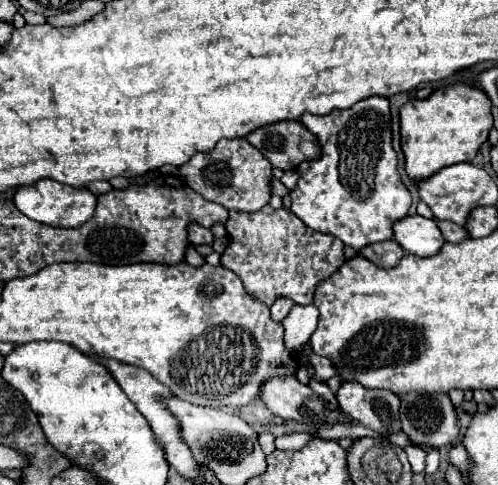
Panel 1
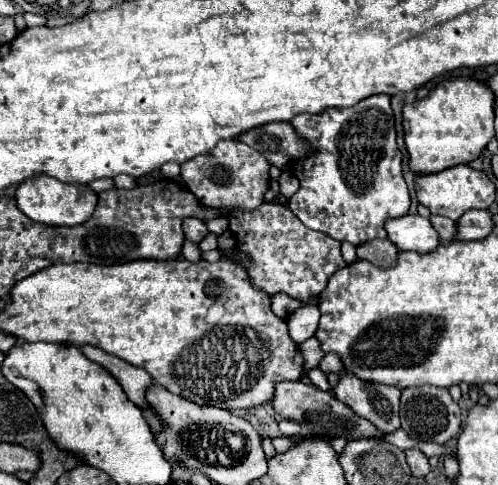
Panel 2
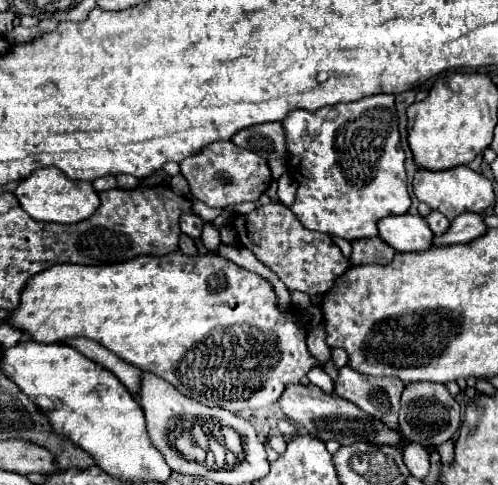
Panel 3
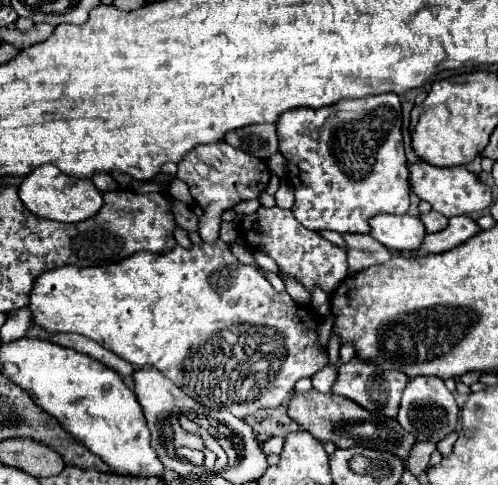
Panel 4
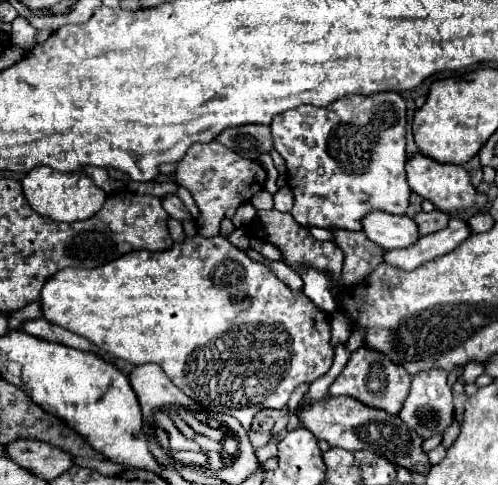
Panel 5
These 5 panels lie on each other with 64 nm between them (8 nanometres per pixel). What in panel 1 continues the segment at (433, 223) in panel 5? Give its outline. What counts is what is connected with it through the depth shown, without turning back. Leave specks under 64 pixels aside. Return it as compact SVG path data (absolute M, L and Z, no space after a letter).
M440 220L438 226L440 226L440 230L442 230L442 234L448 242L462 242L462 240L468 238L468 230L464 226L458 226L458 224L452 224L452 222L446 222L446 220L444 222Z

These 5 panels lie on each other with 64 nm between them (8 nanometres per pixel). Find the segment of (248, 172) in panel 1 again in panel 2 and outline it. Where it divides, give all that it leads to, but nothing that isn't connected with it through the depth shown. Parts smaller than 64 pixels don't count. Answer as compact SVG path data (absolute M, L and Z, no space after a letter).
M220 140L212 152L194 156L182 164L182 180L194 192L194 196L212 208L246 208L254 210L264 202L264 194L270 186L270 164L240 140Z

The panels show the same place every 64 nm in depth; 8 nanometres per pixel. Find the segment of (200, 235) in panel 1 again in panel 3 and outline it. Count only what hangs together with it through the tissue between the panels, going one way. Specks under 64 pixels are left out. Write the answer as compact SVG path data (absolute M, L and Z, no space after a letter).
M186 212L182 218L180 218L180 228L186 236L190 236L192 240L200 238L202 234L202 226L204 226L204 220L192 212Z

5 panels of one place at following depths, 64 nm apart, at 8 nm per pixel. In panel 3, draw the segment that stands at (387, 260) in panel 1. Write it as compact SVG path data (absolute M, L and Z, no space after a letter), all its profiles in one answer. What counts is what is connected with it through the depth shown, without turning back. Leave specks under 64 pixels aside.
M368 238L352 242L350 264L390 264L396 250L390 248L382 238Z

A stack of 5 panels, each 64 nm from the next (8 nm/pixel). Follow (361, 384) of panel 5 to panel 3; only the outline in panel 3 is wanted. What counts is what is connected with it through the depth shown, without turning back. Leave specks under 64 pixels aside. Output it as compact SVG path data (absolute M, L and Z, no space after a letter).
M342 368L334 386L334 394L356 404L368 416L384 422L388 428L398 428L400 394L404 384L400 380L360 376L352 368Z

